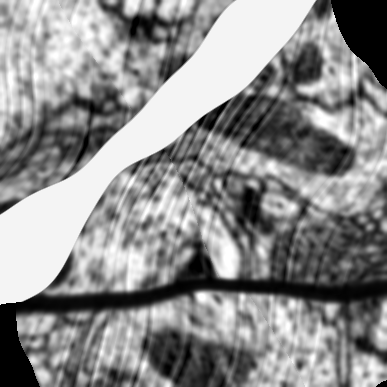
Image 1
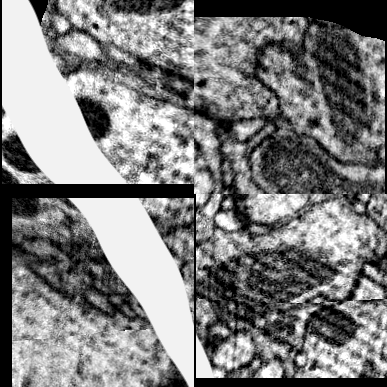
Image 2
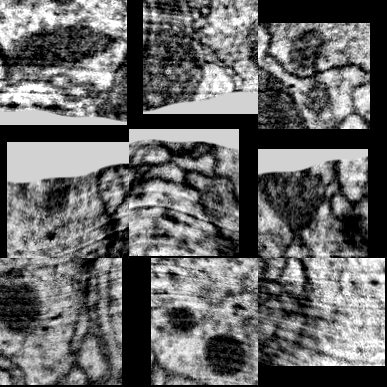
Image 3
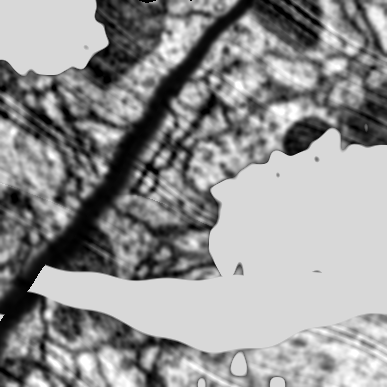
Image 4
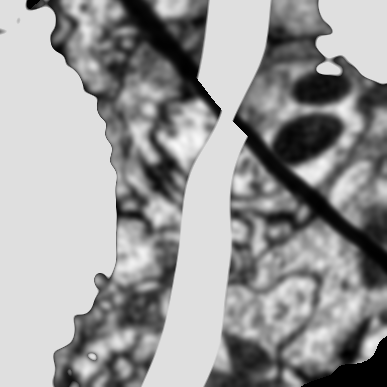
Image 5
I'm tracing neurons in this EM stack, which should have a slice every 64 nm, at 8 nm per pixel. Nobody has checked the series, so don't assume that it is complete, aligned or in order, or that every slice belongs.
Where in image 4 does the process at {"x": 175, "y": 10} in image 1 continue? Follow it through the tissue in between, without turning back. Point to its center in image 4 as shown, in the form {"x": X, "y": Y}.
{"x": 122, "y": 373}

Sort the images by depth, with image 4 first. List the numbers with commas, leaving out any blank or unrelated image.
4, 5, 2, 3, 1

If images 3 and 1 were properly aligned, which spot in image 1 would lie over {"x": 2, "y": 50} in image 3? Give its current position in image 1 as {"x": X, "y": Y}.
{"x": 381, "y": 361}

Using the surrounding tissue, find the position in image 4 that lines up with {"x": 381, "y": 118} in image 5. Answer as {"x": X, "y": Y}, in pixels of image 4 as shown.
{"x": 362, "y": 109}

